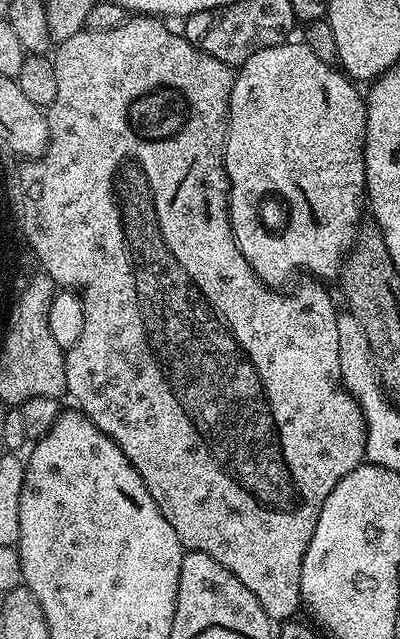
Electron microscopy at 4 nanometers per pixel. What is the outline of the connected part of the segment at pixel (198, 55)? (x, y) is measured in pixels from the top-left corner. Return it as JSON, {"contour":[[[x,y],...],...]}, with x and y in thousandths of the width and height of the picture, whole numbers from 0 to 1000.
{"contour":[[[325,25],[290,44],[270,44],[270,50],[230,50],[213,45],[190,56],[170,56],[170,63],[143,67],[140,77],[145,80],[130,85],[130,95],[148,138],[140,141],[135,160],[113,174],[115,192],[125,202],[125,227],[118,228],[115,238],[103,247],[73,252],[73,264],[63,268],[58,290],[65,297],[68,366],[75,366],[85,385],[95,387],[95,396],[103,397],[105,408],[113,410],[115,416],[123,416],[143,446],[188,455],[203,463],[210,476],[210,520],[200,520],[200,532],[190,532],[190,538],[180,538],[180,545],[165,549],[165,617],[173,621],[185,621],[183,634],[208,648],[215,648],[220,657],[230,657],[230,664],[240,664],[240,670],[250,670],[250,676],[268,679],[295,696],[300,707],[310,707],[310,714],[320,714],[320,720],[340,732],[350,751],[360,751],[380,782],[390,782],[390,795],[400,795],[410,814],[420,814],[420,820],[430,820],[430,826],[448,845],[455,847],[458,856],[468,862],[498,861],[510,864],[520,870],[530,870],[530,876],[560,883],[560,889],[570,889],[570,895],[580,895],[590,901],[590,908],[600,908],[600,914],[610,914],[610,920],[620,920],[620,926],[630,926],[630,933],[640,933],[640,939],[650,939],[650,951],[660,951],[660,958],[675,967],[678,975],[713,975],[718,970],[733,969],[743,962],[735,959],[750,955],[755,939],[750,895],[760,883],[760,870],[770,864],[770,851],[780,845],[780,833],[790,833],[790,814],[810,795],[810,782],[820,782],[830,764],[840,764],[840,757],[850,757],[850,751],[860,751],[860,745],[870,745],[870,739],[880,739],[893,729],[908,728],[915,714],[915,659],[893,626],[855,603],[855,590],[850,588],[850,557],[845,556],[845,527],[840,526],[848,480],[835,480],[823,457],[805,449],[813,446],[790,438],[765,438],[775,441],[740,449],[728,460],[705,460],[715,457],[698,457],[693,452],[663,448],[640,432],[640,426],[630,426],[620,407],[610,407],[610,401],[580,369],[565,258],[555,255],[555,233],[565,228],[565,186],[575,177],[575,146],[585,136],[588,111],[578,105],[563,103],[550,94],[540,94],[540,88],[520,88],[508,78],[493,78],[463,56],[420,50],[408,30],[395,25]]]}

